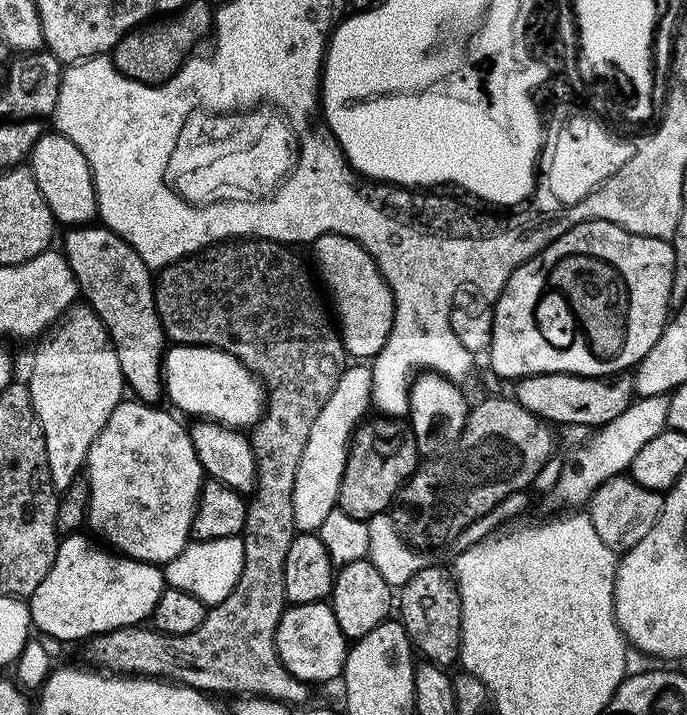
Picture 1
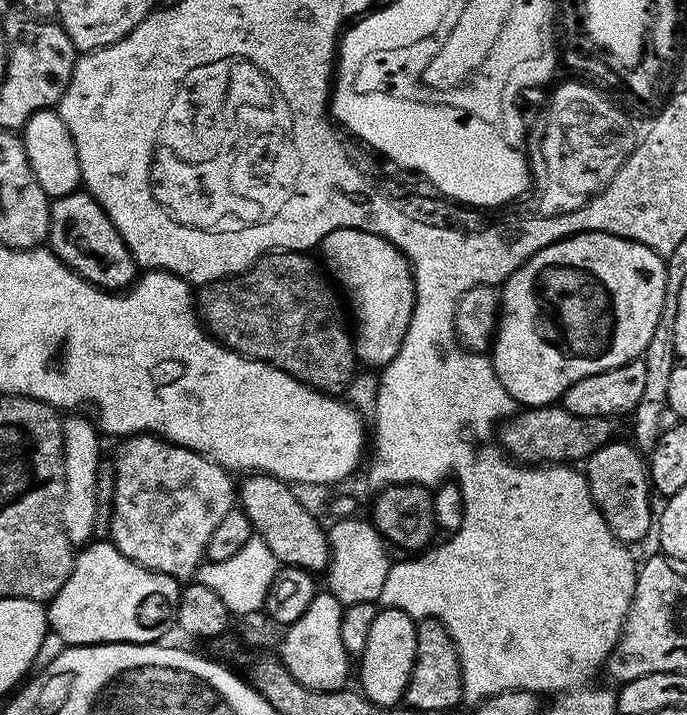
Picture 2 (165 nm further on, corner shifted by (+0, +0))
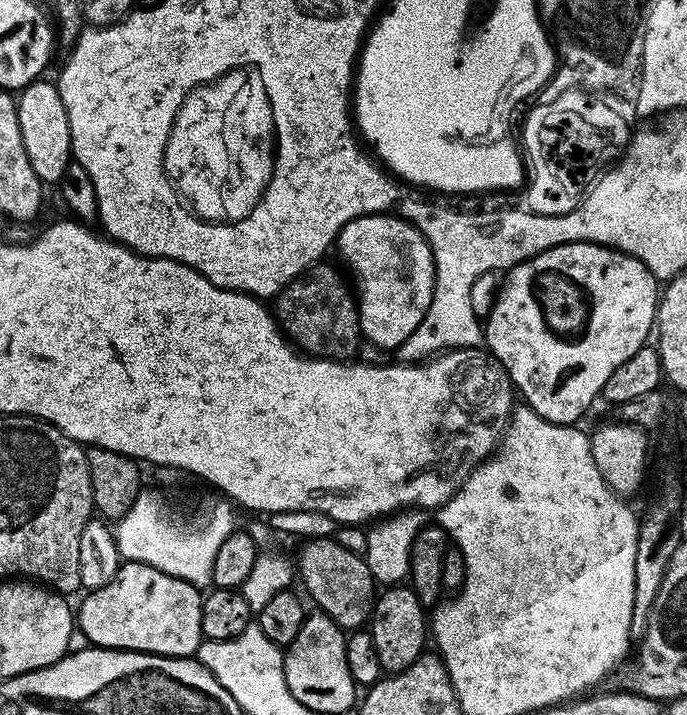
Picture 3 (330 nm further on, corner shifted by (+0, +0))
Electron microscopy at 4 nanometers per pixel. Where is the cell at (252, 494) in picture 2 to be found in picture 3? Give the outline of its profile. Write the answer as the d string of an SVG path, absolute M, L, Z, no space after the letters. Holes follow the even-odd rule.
M323 536L317 540L305 539L300 548L300 557L295 557L294 568L298 573L298 580L304 583L308 591L307 599L313 600L315 607L332 619L340 628L345 630L360 630L369 623L370 609L374 604L374 581L370 574L370 566L359 552L351 552L342 546L335 538Z

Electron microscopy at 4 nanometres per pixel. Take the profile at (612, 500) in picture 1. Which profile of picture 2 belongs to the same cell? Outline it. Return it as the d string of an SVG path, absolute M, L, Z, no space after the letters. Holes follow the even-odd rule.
M609 442L588 456L586 475L592 501L606 526L610 526L610 530L625 546L633 546L639 540L646 539L648 531L654 528L654 512L652 516L652 504L648 501L650 473L645 457L631 443L616 443Z

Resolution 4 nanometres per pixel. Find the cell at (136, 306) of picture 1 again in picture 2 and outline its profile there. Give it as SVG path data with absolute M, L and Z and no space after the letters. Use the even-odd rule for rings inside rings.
M77 190L69 196L55 197L51 205L46 244L71 272L77 272L86 283L106 292L127 290L136 283L138 265L134 254L95 198L87 191Z

